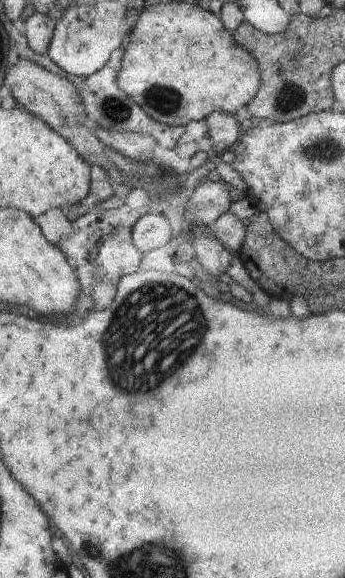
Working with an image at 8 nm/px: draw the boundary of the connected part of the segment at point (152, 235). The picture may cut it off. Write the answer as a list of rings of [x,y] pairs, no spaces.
[[[145,214],[135,224],[134,244],[142,251],[165,247],[173,238],[169,220],[159,214]]]

